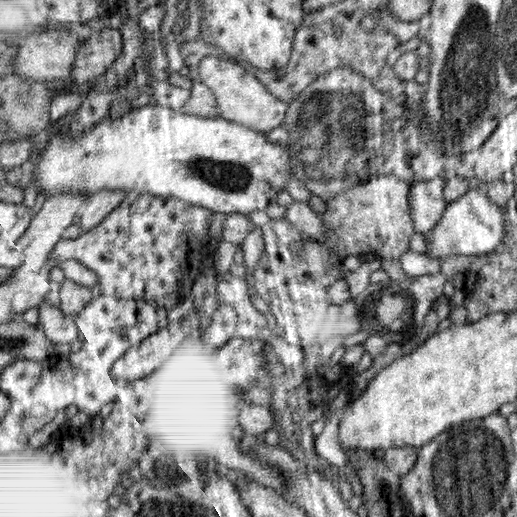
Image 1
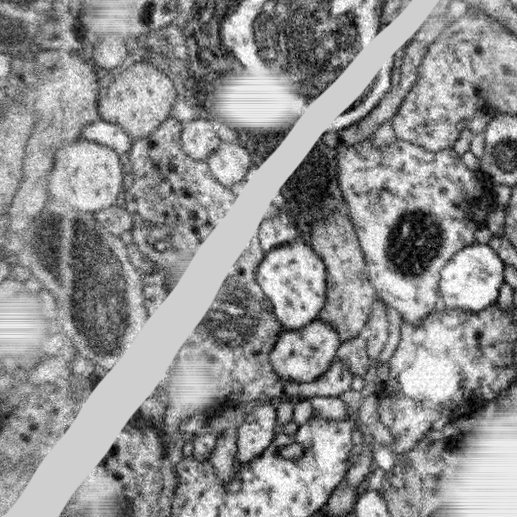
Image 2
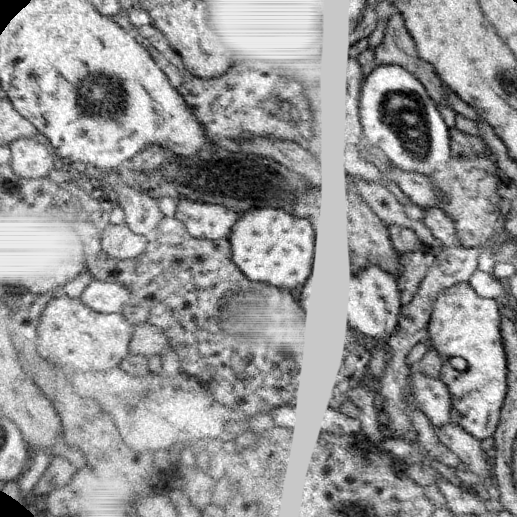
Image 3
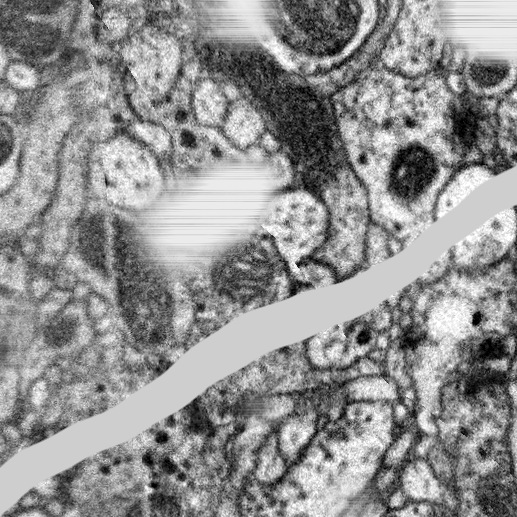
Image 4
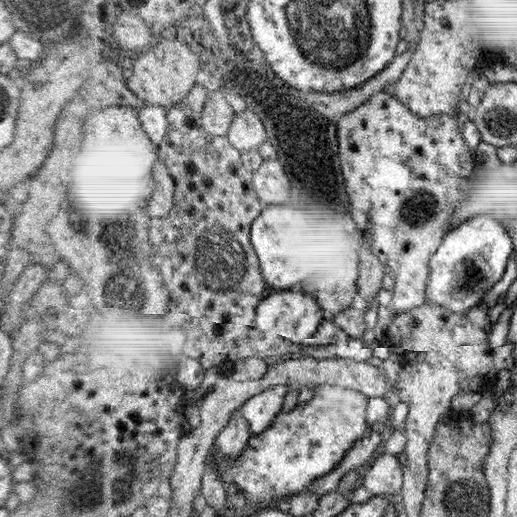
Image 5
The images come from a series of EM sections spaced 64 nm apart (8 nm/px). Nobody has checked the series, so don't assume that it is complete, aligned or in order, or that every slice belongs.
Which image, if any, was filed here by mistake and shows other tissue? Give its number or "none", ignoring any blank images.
1

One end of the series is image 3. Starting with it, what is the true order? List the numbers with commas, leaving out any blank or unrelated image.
3, 5, 4, 2

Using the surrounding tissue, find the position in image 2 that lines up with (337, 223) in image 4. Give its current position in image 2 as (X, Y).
(339, 288)

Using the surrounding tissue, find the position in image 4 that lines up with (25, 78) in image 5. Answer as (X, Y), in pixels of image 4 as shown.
(25, 111)

